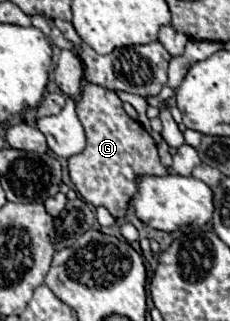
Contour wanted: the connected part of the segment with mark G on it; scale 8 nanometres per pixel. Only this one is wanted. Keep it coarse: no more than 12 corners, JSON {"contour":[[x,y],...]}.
{"contour":[[84,85],[86,149],[68,159],[86,203],[124,219],[138,177],[168,173],[120,97]]}

